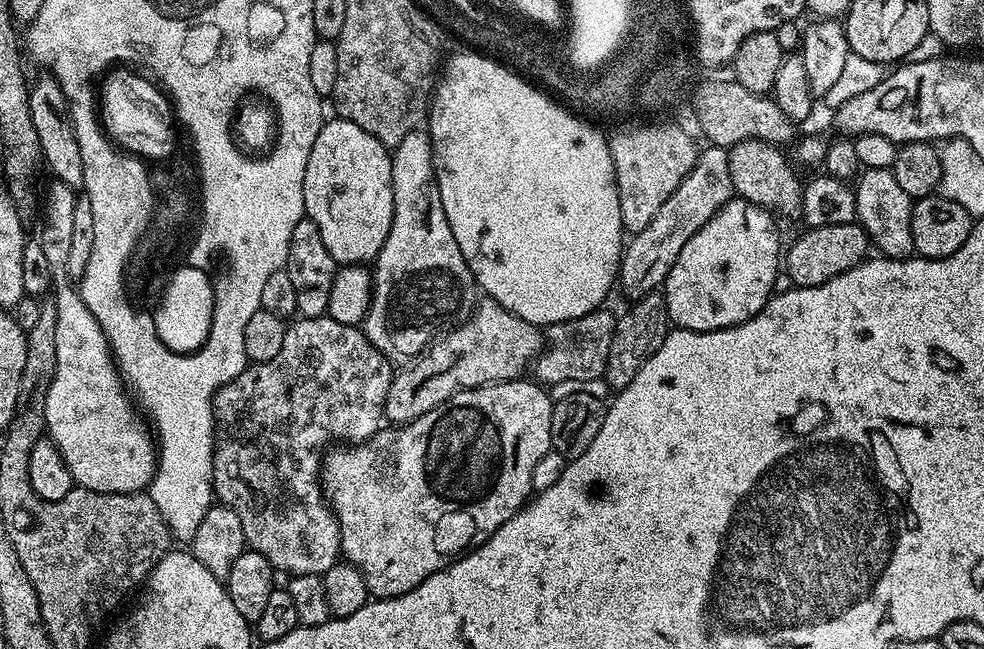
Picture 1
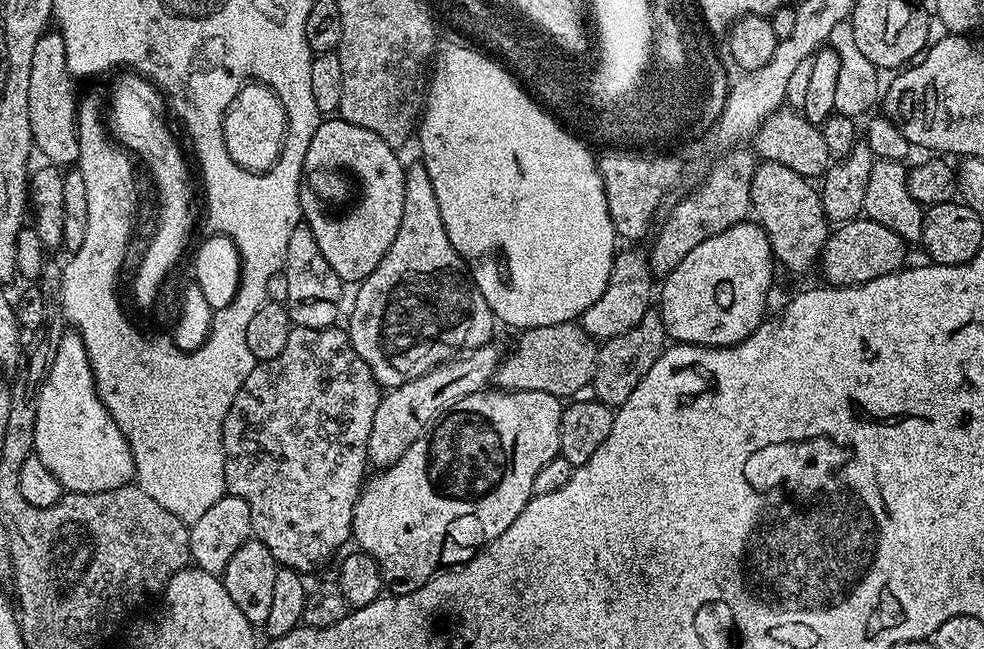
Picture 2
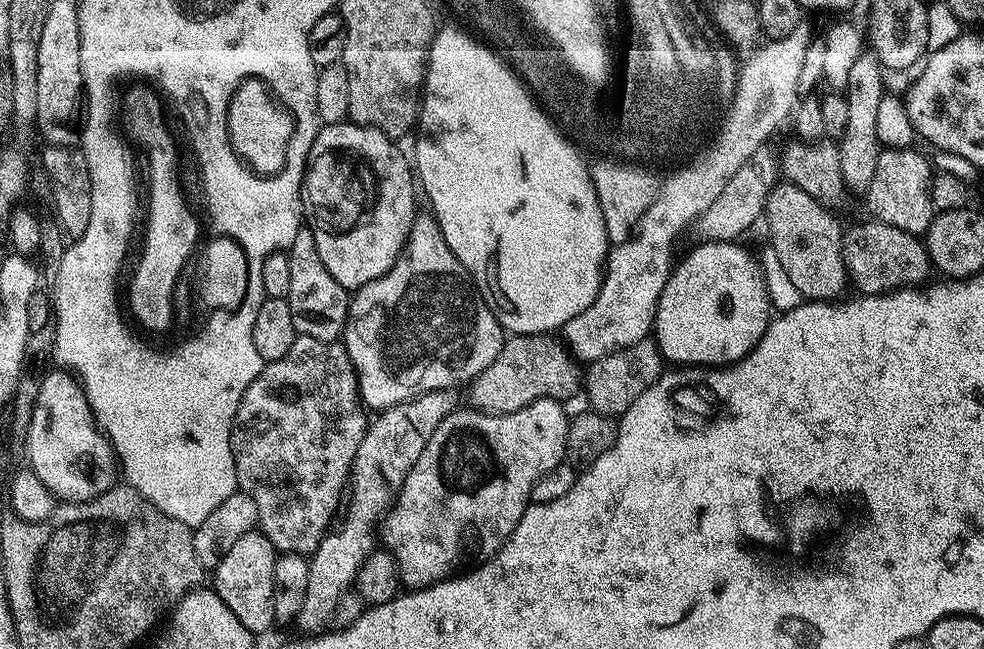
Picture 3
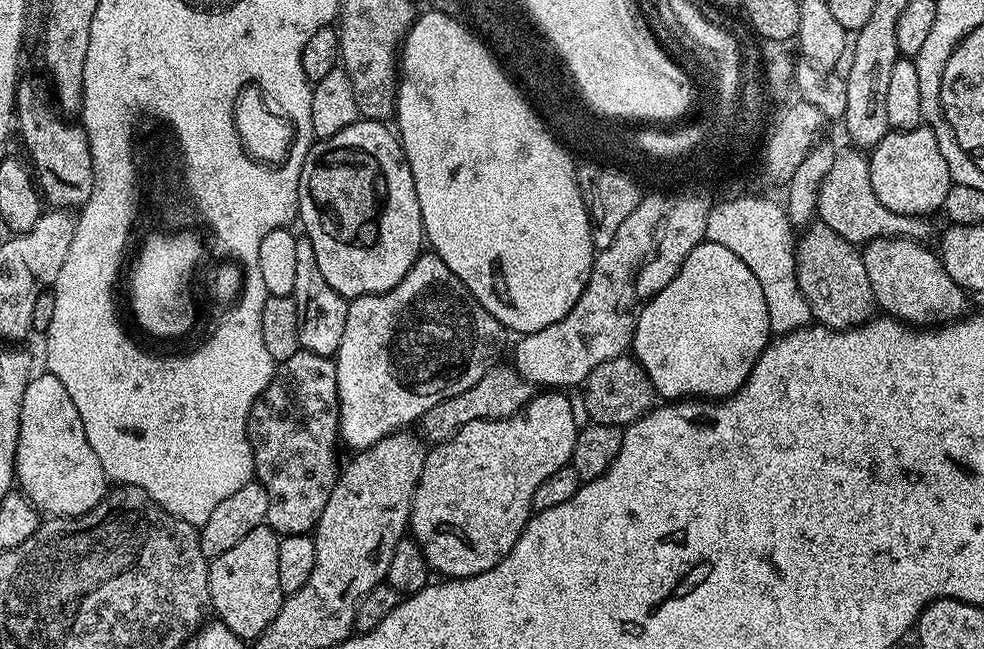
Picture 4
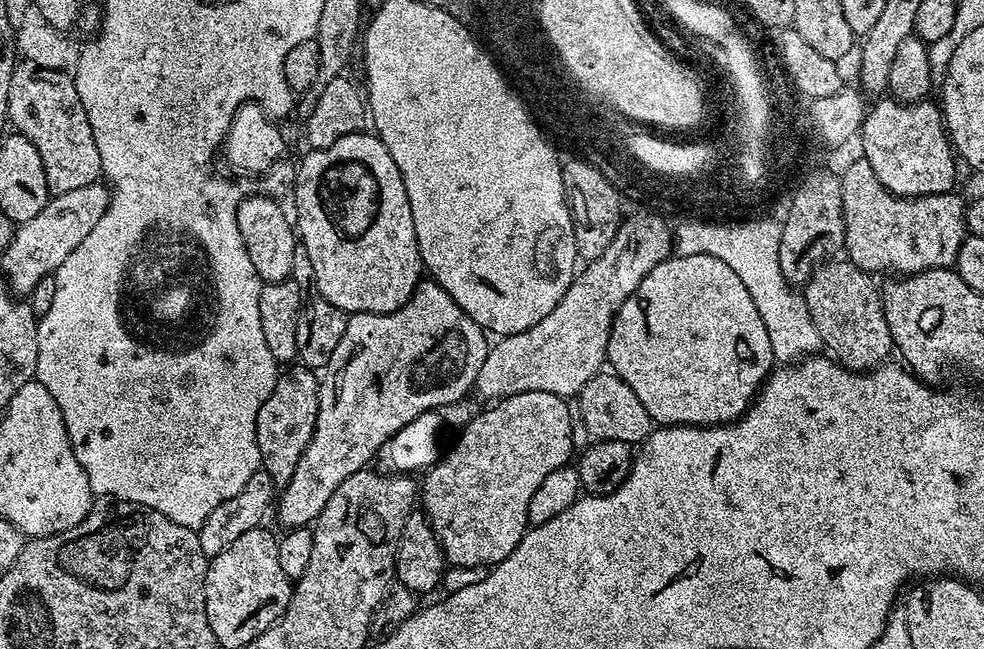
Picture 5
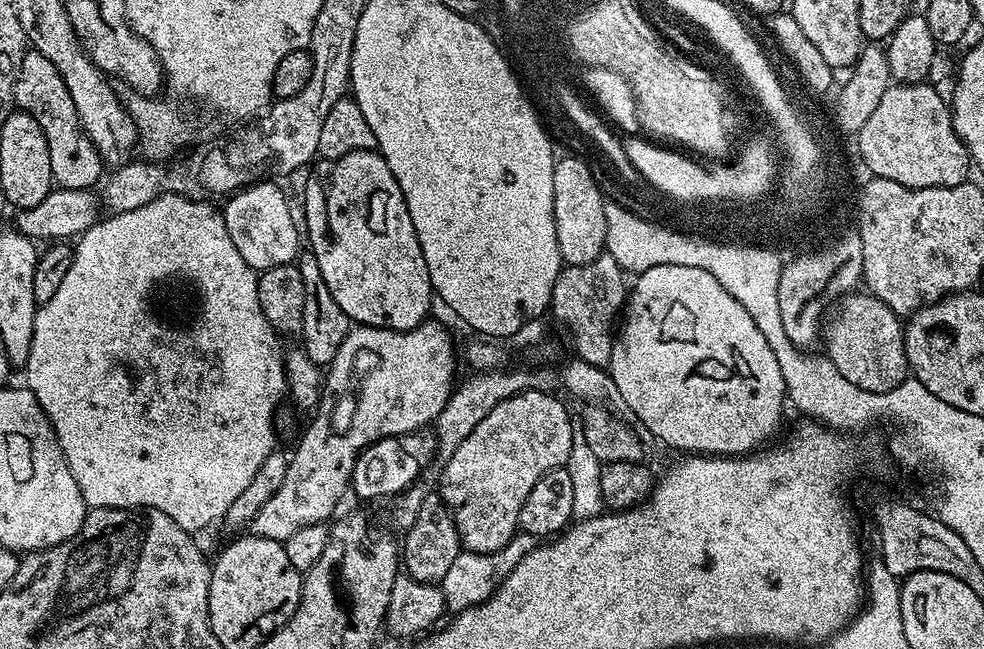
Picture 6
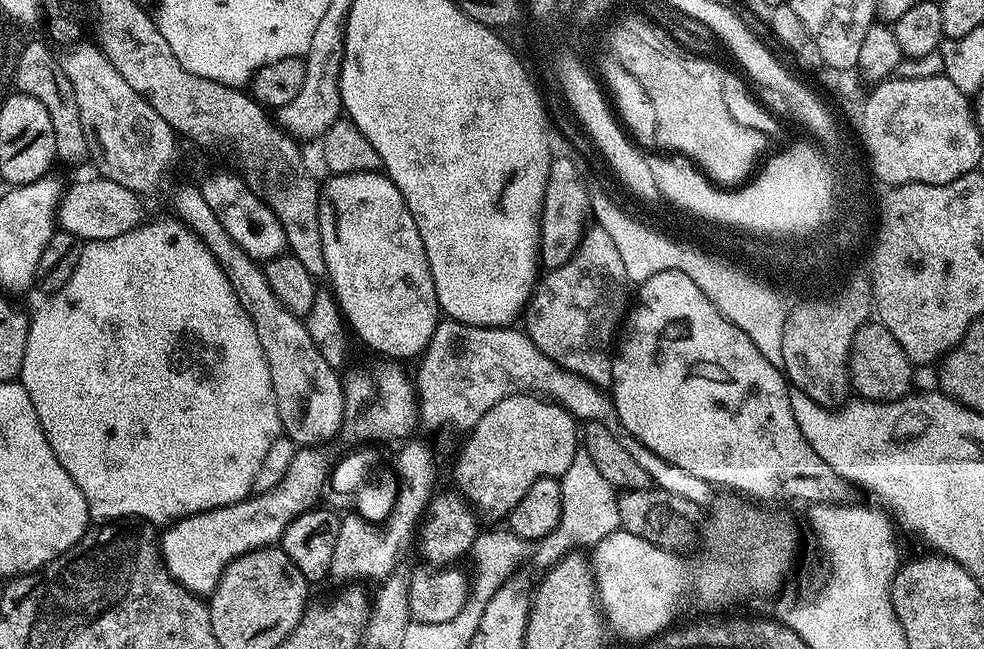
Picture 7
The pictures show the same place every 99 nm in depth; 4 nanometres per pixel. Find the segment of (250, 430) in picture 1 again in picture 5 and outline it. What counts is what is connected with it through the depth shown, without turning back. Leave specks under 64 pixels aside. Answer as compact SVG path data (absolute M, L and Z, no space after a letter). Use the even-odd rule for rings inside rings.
M292 366L296 368L292 368L289 372L281 371L276 378L276 385L274 386L274 390L270 394L270 398L266 398L266 402L262 402L262 410L258 410L258 422L256 423L256 437L258 438L258 450L260 451L260 463L262 465L263 471L268 472L273 478L274 482L277 486L283 486L288 484L294 474L294 470L296 469L296 463L300 458L302 458L302 454L306 450L306 446L310 442L310 438L316 432L316 423L318 422L318 410L320 409L320 390L322 387L321 381L316 381L317 373L313 371L313 369L305 368L303 366Z

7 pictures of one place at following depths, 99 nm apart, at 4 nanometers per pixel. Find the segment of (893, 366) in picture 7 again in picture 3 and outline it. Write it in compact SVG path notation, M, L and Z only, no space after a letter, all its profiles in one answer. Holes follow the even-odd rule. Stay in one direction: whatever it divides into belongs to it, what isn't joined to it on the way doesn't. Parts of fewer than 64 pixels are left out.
M787 182L777 183L776 189L770 194L766 209L766 221L768 220L768 232L772 235L771 251L778 254L778 262L782 262L782 270L790 282L794 282L795 288L801 297L808 302L836 302L844 292L844 287L849 287L850 277L848 268L844 265L844 233L845 229L832 216L825 205L819 204L806 190L799 188L797 184Z

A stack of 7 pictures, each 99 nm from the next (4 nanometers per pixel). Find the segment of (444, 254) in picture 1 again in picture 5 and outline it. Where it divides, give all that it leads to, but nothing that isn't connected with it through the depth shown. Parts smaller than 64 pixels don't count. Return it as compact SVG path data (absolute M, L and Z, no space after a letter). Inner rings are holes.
M431 278L421 279L420 285L414 290L414 294L398 310L393 312L351 313L346 322L346 334L342 334L342 342L338 342L338 350L334 350L332 355L332 363L330 365L332 377L329 378L328 384L326 380L326 386L321 387L320 390L320 409L318 410L316 432L310 438L302 458L296 463L296 469L290 482L283 485L282 491L278 496L278 516L280 512L280 520L284 523L283 527L289 529L303 528L311 525L322 514L326 502L330 502L330 494L334 494L334 490L338 490L338 486L342 486L342 482L346 482L346 478L350 478L350 474L369 467L373 463L371 460L375 458L376 451L379 448L381 451L396 432L402 430L407 423L412 422L414 418L418 418L420 414L432 411L435 408L441 408L450 402L458 402L465 399L473 391L478 378L478 370L482 370L482 362L486 362L489 347L489 333L480 328L478 322L450 296L447 290Z

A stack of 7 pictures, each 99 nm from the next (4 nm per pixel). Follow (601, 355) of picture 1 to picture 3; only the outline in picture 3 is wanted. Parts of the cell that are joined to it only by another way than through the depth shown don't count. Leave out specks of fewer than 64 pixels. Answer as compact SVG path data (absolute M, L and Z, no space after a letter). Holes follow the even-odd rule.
M512 334L505 339L502 350L498 350L498 358L494 358L494 362L490 362L490 366L486 366L486 370L482 370L482 374L475 376L467 385L466 404L475 411L501 416L514 410L522 410L535 400L563 402L581 388L581 365L573 360L571 353L555 335Z

